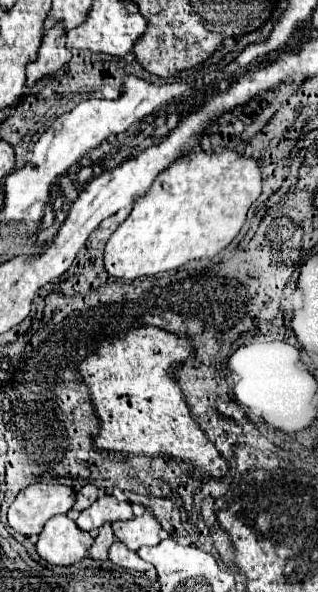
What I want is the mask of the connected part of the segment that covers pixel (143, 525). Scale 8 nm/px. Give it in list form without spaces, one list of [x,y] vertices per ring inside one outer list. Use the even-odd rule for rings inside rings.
[[[145,508],[141,516],[135,516],[125,522],[113,522],[111,526],[115,536],[125,542],[131,550],[139,550],[141,546],[155,546],[161,542],[161,524],[149,508]]]

